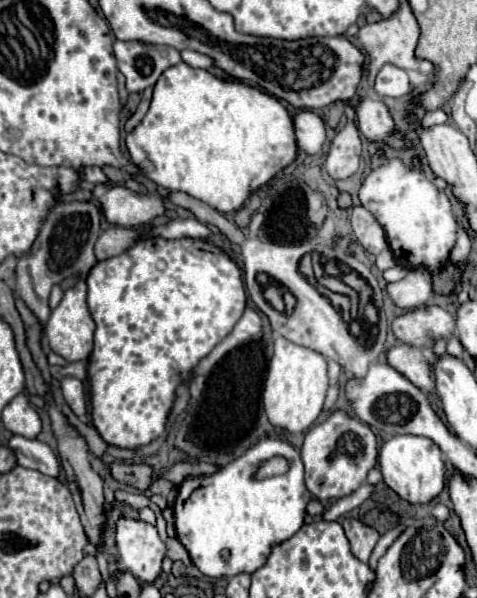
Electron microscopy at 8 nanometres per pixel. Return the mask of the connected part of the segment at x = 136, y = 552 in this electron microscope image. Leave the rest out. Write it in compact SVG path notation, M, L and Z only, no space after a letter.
M120 519L116 525L116 541L120 559L110 561L110 575L116 577L116 571L130 571L142 581L154 581L162 571L162 559L166 547L158 537L154 525L144 521Z

